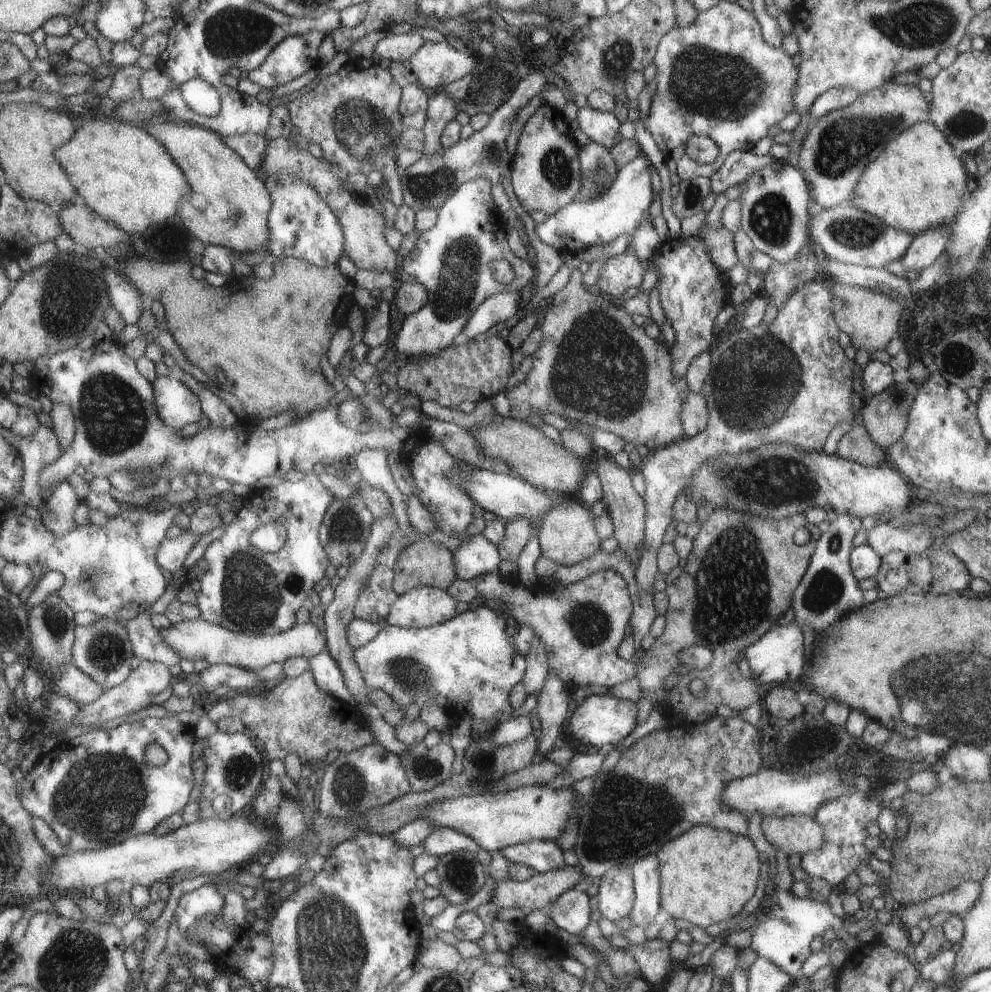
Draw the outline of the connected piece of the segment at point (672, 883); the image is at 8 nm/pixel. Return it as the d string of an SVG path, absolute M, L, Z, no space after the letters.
M697 825L685 834L669 840L657 850L659 866L659 910L667 912L666 917L681 918L701 929L735 916L745 903L755 894L760 860L753 843L747 836L731 834L707 825Z

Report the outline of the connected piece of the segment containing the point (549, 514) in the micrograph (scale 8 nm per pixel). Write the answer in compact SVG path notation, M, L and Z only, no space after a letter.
M559 502L544 514L539 532L535 536L538 554L557 565L573 566L599 551L600 538L594 529L590 509L577 502Z

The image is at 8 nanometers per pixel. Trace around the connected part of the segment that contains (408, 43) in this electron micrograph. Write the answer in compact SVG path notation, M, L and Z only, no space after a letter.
M388 33L384 39L378 41L372 57L402 63L413 57L420 48L425 46L425 43L426 41L417 33Z

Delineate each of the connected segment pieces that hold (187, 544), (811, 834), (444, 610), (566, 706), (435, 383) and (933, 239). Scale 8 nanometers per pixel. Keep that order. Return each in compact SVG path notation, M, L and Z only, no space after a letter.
M190 530L183 532L181 536L166 538L159 546L157 558L159 566L170 574L183 568L187 554L191 552L193 544L199 542L199 538L201 538L201 534L193 534Z
M805 815L764 816L761 819L760 828L767 843L788 857L792 854L802 857L817 850L823 842L821 826L813 820L813 817Z
M420 586L400 594L385 620L389 625L409 629L443 624L457 616L457 602L448 590Z
M547 672L543 686L536 695L536 704L533 708L540 722L540 729L537 732L537 752L533 757L533 763L546 758L546 753L561 734L562 722L567 721L572 709L568 693L559 676Z
M497 334L490 338L482 338L475 342L464 345L449 346L437 358L431 357L430 360L422 360L417 364L416 360L412 360L408 365L398 370L397 384L400 388L404 388L408 392L419 394L422 400L437 400L441 406L454 407L459 406L462 402L479 402L483 399L493 397L499 392L503 392L503 386L511 374L511 350L509 344L505 344Z
M931 228L913 236L905 254L898 258L903 270L921 270L929 266L944 249L950 237L950 228Z

